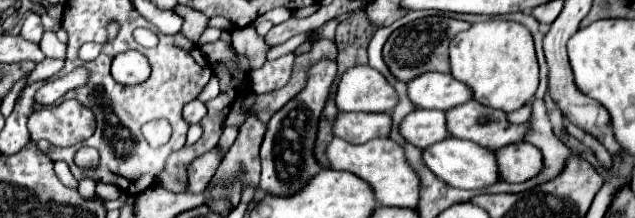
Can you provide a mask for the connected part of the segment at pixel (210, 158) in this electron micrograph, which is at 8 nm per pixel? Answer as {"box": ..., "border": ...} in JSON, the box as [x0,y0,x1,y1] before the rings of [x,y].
{"box":[188,149,222,193],"border":[[[212,149],[206,155],[194,159],[188,167],[188,193],[202,193],[216,173],[220,161],[222,159],[218,155],[218,149]]]}

